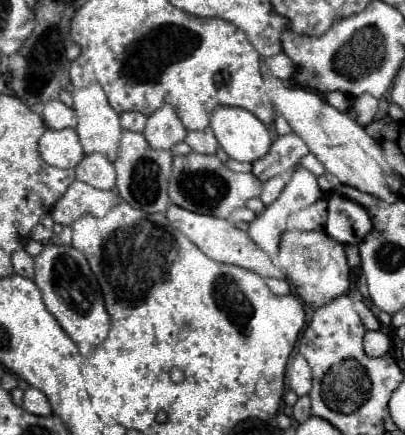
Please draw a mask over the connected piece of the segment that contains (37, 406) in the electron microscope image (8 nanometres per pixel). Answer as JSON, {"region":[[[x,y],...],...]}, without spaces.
{"region":[[[27,387],[27,389],[25,389],[23,407],[25,407],[29,413],[35,413],[35,415],[51,415],[49,399],[47,399],[39,389],[35,389],[35,387]]]}

